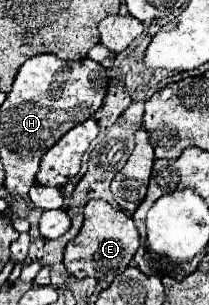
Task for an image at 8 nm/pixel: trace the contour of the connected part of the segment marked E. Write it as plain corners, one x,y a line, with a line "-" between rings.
92,201
84,209
84,225
76,239
68,241
66,253
64,253
64,265
66,269
78,277
94,277
106,283
112,283
116,275
120,275
132,261
136,249
138,249
138,229
134,227
134,221
120,209
114,209
106,201

